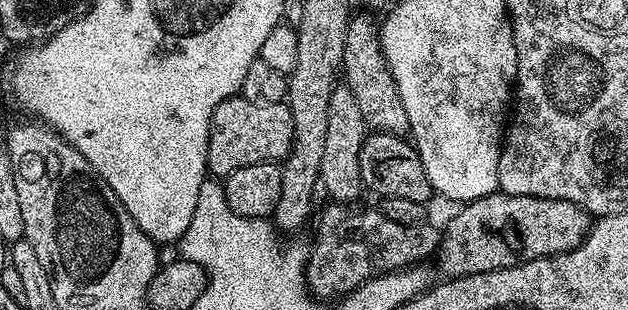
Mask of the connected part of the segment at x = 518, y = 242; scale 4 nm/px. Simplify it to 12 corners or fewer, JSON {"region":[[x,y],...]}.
{"region":[[498,190],[441,232],[443,278],[579,248],[573,202]]}

